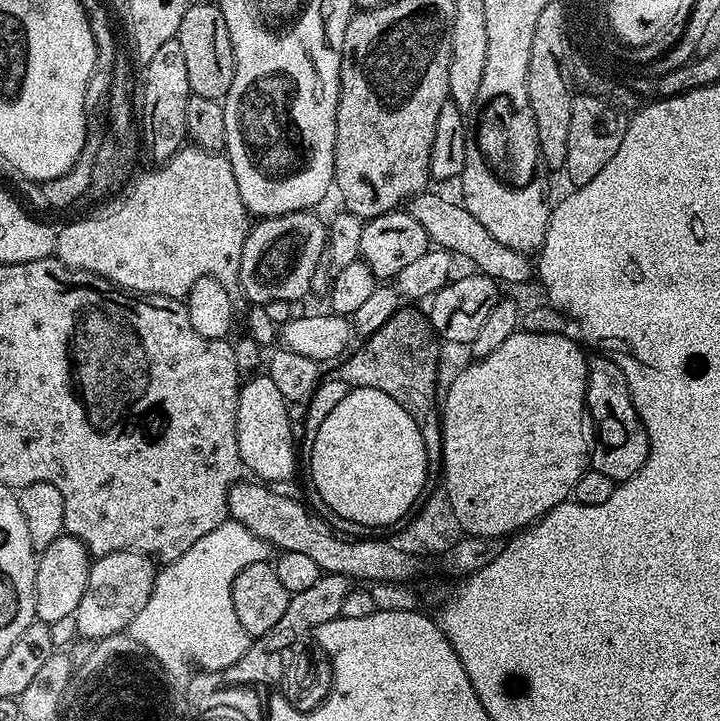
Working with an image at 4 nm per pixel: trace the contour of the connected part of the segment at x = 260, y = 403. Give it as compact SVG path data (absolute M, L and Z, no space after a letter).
M252 374L247 377L241 383L240 386L240 401L238 402L238 410L236 411L236 437L238 438L238 454L242 458L242 462L244 463L245 469L249 473L253 472L253 477L259 478L264 482L273 482L272 480L288 480L292 475L296 472L296 460L298 461L298 448L294 443L294 432L292 436L292 420L288 417L288 408L290 408L289 401L285 400L282 396L281 391L278 390L278 387L274 386L274 382L271 381L271 378L267 374Z

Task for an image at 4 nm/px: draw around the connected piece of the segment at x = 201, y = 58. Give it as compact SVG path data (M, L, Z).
M215 2L206 6L189 3L178 39L182 42L182 51L186 61L186 78L190 78L190 90L194 96L214 98L223 101L224 95L230 90L230 82L234 82L234 46L230 42L230 30L226 30L226 18L222 18L222 10Z

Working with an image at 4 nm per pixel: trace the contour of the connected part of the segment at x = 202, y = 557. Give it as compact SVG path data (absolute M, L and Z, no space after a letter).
M229 518L218 526L218 530L210 530L210 534L198 538L182 558L167 561L157 571L150 600L154 600L155 594L160 600L180 604L180 610L188 608L190 616L198 618L198 648L202 648L206 656L207 671L222 671L246 654L250 637L246 626L238 622L238 614L234 614L232 587L234 578L238 578L246 566L265 563L269 559L268 552L270 545L265 540L258 538L258 534L250 534L246 526Z

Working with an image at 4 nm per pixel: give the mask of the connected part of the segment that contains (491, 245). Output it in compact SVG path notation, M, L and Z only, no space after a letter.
M425 190L413 196L410 201L410 211L415 220L426 230L429 241L437 249L444 249L455 254L457 257L465 256L470 258L470 262L476 264L477 273L483 274L497 282L505 282L509 285L522 284L531 281L534 276L534 264L532 264L525 253L518 250L510 250L470 214L470 210L464 208L463 203L447 200L444 196L439 196L433 190Z

